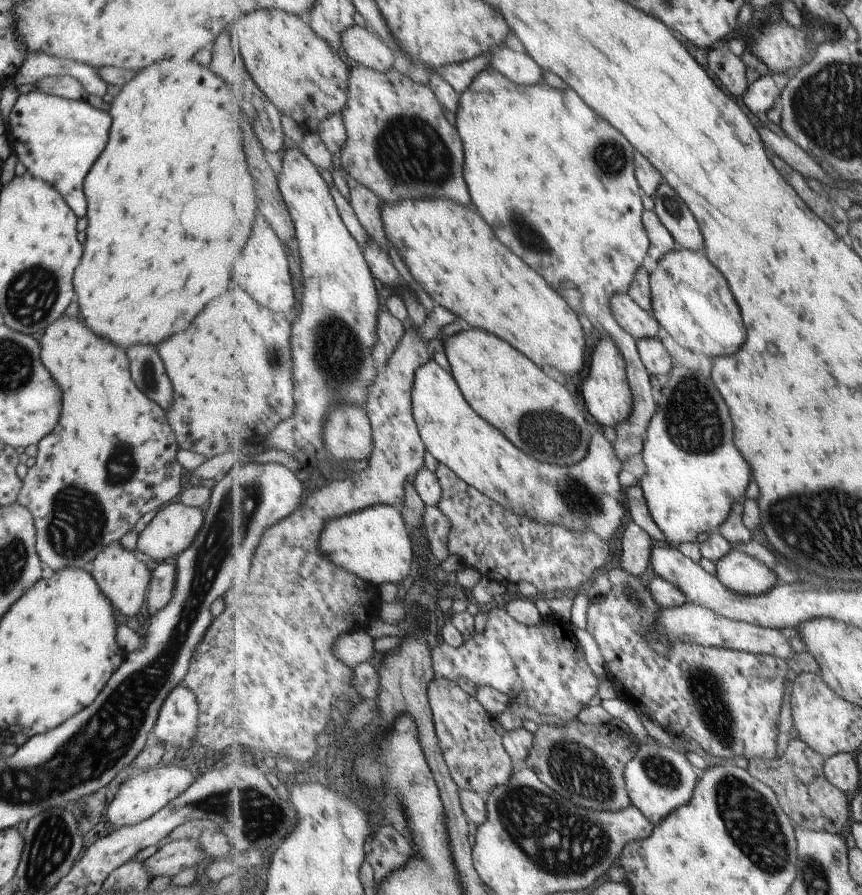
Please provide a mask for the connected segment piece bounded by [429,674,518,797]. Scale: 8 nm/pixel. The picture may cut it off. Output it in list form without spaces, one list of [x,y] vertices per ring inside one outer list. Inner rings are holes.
[[[435,675],[430,682],[430,703],[442,749],[451,774],[459,788],[488,796],[499,785],[509,782],[518,766],[504,745],[506,728],[479,702],[465,692],[457,681]]]

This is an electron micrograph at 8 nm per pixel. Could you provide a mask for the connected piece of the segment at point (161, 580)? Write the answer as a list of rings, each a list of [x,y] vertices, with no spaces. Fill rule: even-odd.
[[[158,563],[150,572],[150,580],[145,597],[146,611],[152,617],[170,600],[175,586],[176,568],[173,564]]]

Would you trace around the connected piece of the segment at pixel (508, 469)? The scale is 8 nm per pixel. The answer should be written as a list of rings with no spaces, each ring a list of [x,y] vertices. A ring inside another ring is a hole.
[[[431,359],[421,365],[415,373],[412,388],[412,409],[417,421],[421,438],[426,450],[439,462],[451,467],[465,482],[482,491],[489,498],[498,502],[504,508],[514,510],[519,515],[529,515],[536,521],[546,523],[561,523],[571,530],[582,531],[593,529],[601,538],[611,542],[611,536],[623,524],[628,506],[625,504],[626,494],[623,494],[619,473],[622,472],[622,462],[613,450],[612,438],[603,429],[597,429],[592,434],[591,450],[587,456],[575,466],[549,466],[533,456],[519,450],[514,442],[509,442],[495,426],[487,422],[475,412],[470,402],[467,402],[454,374],[447,372]]]

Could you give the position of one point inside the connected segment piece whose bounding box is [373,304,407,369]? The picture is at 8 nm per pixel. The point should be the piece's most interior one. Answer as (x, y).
(390, 329)

